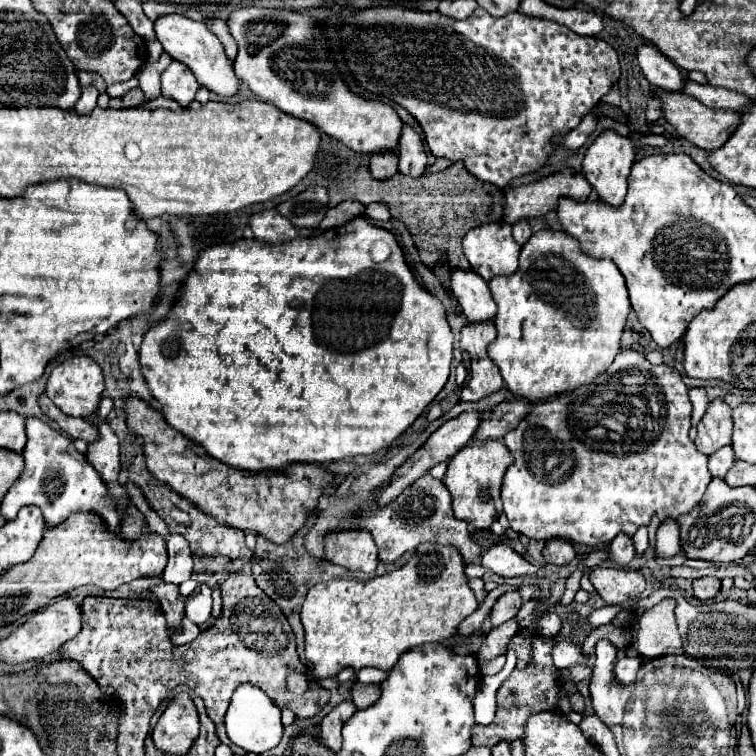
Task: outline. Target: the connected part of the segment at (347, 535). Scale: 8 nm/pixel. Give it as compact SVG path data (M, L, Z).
M341 531L325 537L325 559L351 571L377 569L377 547L367 531Z

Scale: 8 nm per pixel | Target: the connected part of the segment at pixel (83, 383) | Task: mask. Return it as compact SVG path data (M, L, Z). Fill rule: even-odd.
M77 355L65 363L59 363L47 381L47 389L45 395L67 415L73 417L89 417L91 413L97 411L99 401L101 401L101 393L103 393L103 373L101 367L85 355Z

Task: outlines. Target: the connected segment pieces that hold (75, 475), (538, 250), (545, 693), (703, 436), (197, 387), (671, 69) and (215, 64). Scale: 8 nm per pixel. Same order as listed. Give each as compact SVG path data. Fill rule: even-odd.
M31 417L27 419L27 445L23 449L23 457L25 469L3 499L3 515L7 521L11 521L25 505L41 507L47 527L63 523L75 511L91 511L103 517L107 531L119 537L123 535L123 509L113 505L115 499L111 499L111 493L107 491L107 485L103 485L101 475L75 449L71 437L65 437L45 421Z
M543 229L533 233L521 249L519 269L507 277L493 277L489 289L499 307L493 321L497 327L497 339L489 345L489 357L499 367L505 387L515 397L539 403L559 393L575 391L605 373L621 351L621 335L631 313L625 279L611 259L595 259L587 255L577 239L565 231Z
M541 637L533 639L531 663L525 667L525 671L511 673L509 679L497 691L497 715L495 715L493 725L475 725L473 727L473 745L475 747L493 747L499 741L511 743L521 737L529 715L539 713L539 711L551 711L557 707L561 679L551 661L553 645L555 645L555 641L551 641L551 639L541 639Z
M715 399L711 401L705 417L697 425L695 447L703 455L713 455L721 447L731 445L731 433L733 433L731 407L723 399Z
M357 217L317 237L297 237L289 243L243 239L237 245L215 245L205 249L195 263L195 269L187 275L183 295L173 305L167 319L145 333L139 361L149 389L161 403L165 421L173 429L203 445L209 455L229 467L239 467L243 471L283 471L287 463L329 465L339 459L353 459L357 455L371 455L387 449L447 383L453 361L453 333L447 325L441 301L415 281L395 237L385 229L373 227L365 217ZM181 323L191 323L191 331L177 329Z
M651 43L641 45L637 51L637 61L639 61L639 67L641 67L645 79L653 87L667 91L667 93L683 91L685 81L683 81L679 69L665 55L661 55L661 51L655 49L655 45L651 45Z
M165 15L155 21L155 35L161 41L165 53L189 67L201 87L217 93L223 99L235 97L239 93L239 79L233 71L233 61L225 55L221 41L215 33L211 33L211 29L205 23L187 19L183 15Z

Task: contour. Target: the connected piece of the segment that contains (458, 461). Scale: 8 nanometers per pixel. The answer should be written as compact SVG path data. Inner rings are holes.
M501 439L487 441L483 445L467 445L465 449L457 451L449 465L447 465L447 475L443 479L445 487L451 493L453 499L453 515L455 519L473 523L475 529L485 531L491 529L491 523L499 519L503 513L501 507L501 481L507 471L507 467L513 463L513 455L507 451L505 443Z

